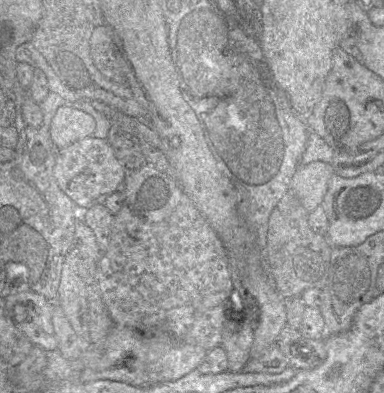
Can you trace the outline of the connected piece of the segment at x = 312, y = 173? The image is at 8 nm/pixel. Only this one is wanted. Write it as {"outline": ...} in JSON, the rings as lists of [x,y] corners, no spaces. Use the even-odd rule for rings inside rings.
{"outline":[[[314,161],[299,165],[292,176],[290,191],[311,213],[322,204],[333,174],[331,164],[327,162]]]}

